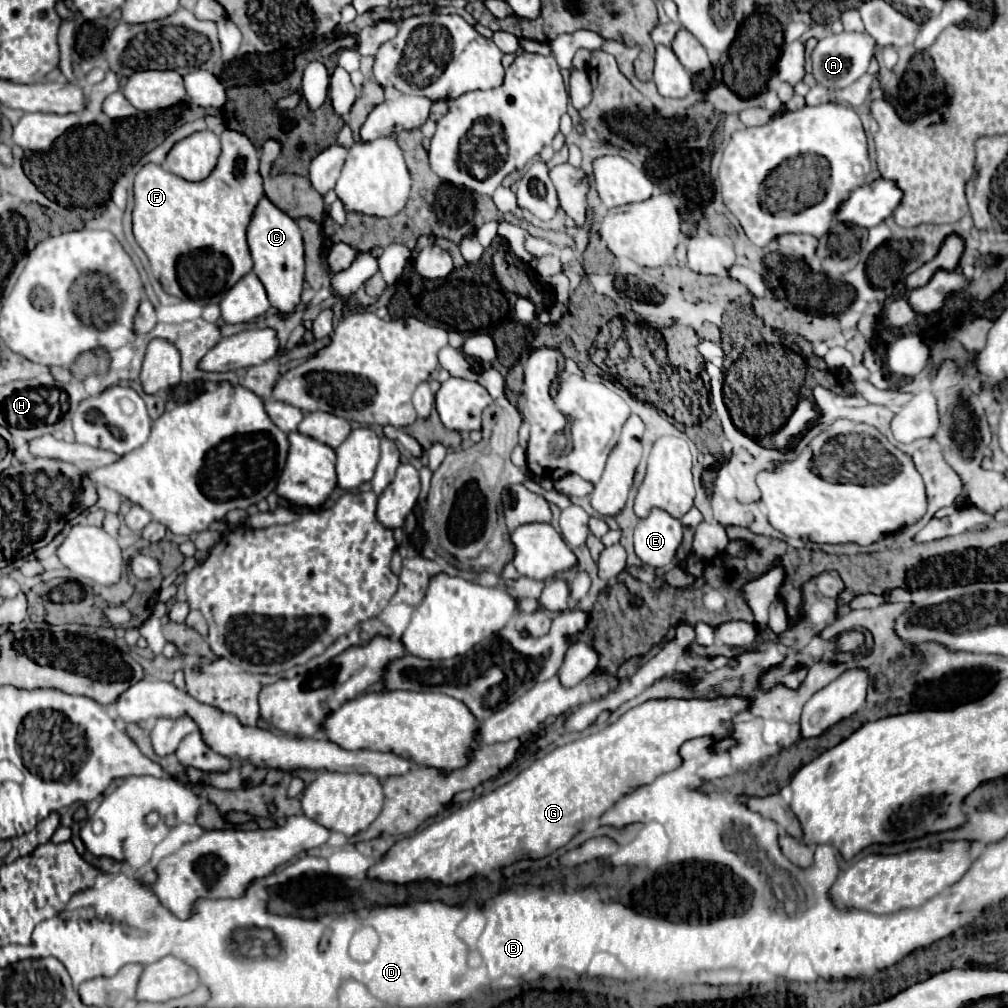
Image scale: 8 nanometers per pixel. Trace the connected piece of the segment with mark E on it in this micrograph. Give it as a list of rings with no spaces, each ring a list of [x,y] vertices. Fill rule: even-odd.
[[[651,509],[635,527],[635,553],[651,567],[667,567],[683,539],[683,525],[663,509]]]

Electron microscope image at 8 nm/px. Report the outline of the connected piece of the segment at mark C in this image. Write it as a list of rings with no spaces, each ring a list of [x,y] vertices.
[[[265,195],[257,203],[251,223],[247,227],[247,243],[253,255],[253,273],[265,285],[269,295],[269,303],[289,313],[301,302],[301,289],[303,289],[303,273],[305,273],[305,255],[303,255],[303,239],[297,227],[297,221],[277,209]]]

